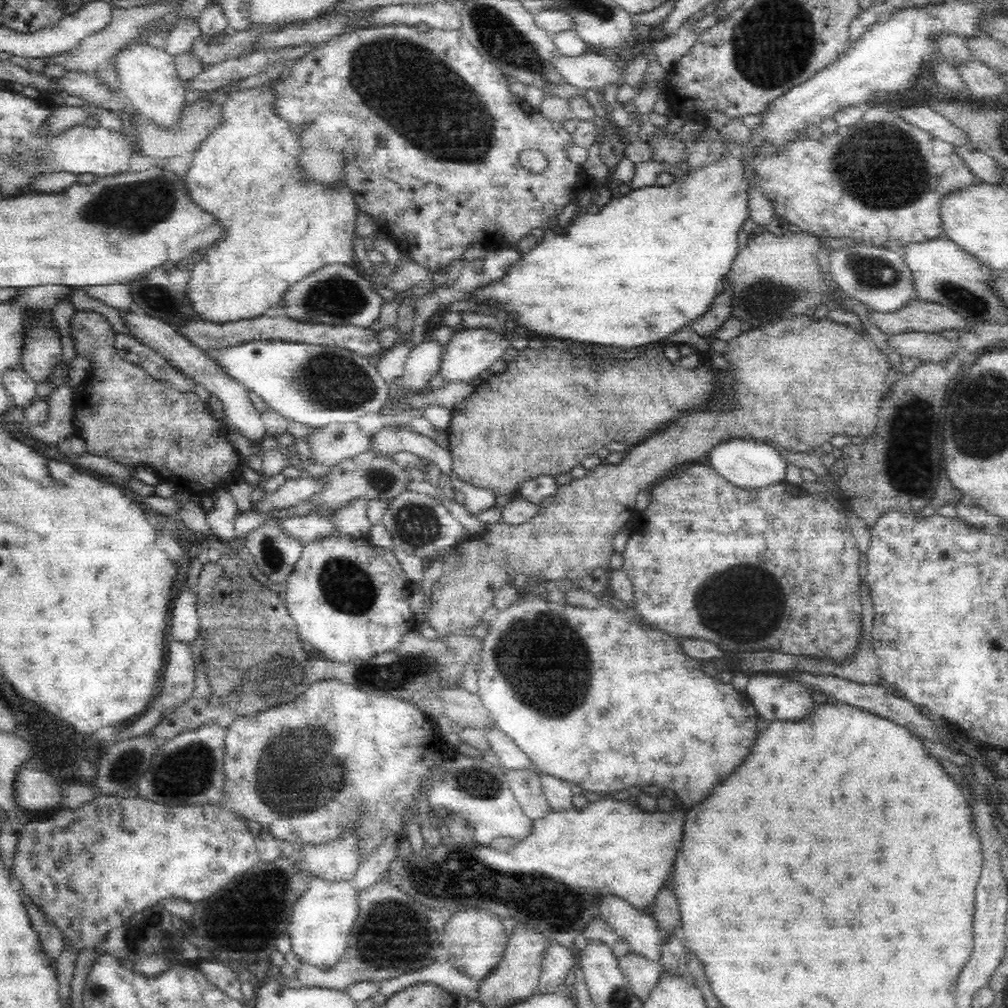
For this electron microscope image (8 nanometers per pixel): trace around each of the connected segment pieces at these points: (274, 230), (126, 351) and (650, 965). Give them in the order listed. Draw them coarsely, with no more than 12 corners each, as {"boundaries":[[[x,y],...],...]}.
{"boundaries":[[[292,71],[228,94],[187,172],[228,238],[189,286],[258,317],[355,257],[346,168],[308,180]],[[118,333],[112,344],[128,362],[152,376],[194,391],[194,380],[133,335]],[[630,950],[617,960],[642,1001],[661,979],[658,960]]]}

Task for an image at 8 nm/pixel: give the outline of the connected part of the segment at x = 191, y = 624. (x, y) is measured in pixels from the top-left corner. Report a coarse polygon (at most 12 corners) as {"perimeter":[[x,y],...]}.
{"perimeter":[[187,588],[174,598],[169,637],[192,644],[201,618]]}

